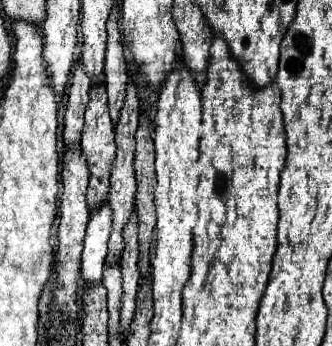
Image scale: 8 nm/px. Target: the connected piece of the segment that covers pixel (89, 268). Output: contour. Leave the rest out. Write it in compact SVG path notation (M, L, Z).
M103 205L99 211L91 213L85 249L83 249L83 281L85 285L99 285L103 279L103 265L107 255L107 237L111 233L111 209Z

